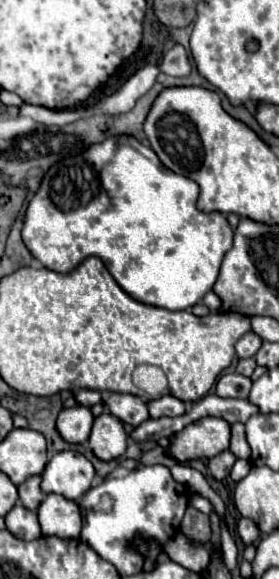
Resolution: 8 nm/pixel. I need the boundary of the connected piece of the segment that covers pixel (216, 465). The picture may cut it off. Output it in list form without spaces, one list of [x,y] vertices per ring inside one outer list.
[[[225,450],[225,452],[217,454],[217,456],[213,456],[213,458],[209,460],[209,464],[207,464],[211,476],[213,476],[215,480],[227,478],[229,472],[231,472],[231,468],[233,468],[233,464],[235,464],[235,460],[237,460],[237,458],[235,458],[229,450]]]

